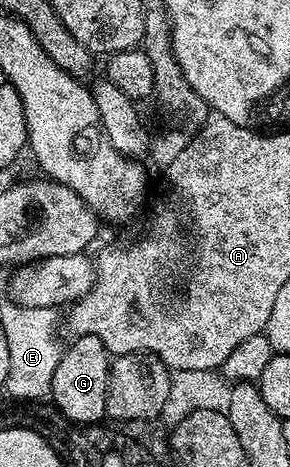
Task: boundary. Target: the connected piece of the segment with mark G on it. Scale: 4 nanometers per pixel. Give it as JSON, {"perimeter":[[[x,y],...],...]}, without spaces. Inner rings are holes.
{"perimeter":[[[82,335],[63,350],[54,370],[50,401],[62,416],[79,425],[91,426],[106,414],[106,387],[110,354],[98,335]]]}

